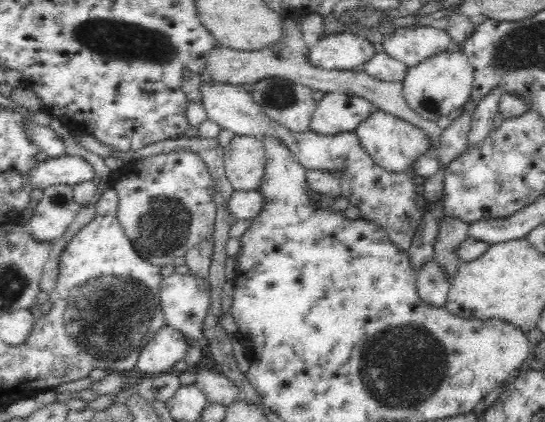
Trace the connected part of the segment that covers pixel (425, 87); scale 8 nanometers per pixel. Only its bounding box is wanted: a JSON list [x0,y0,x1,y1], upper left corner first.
[401,47,473,121]

